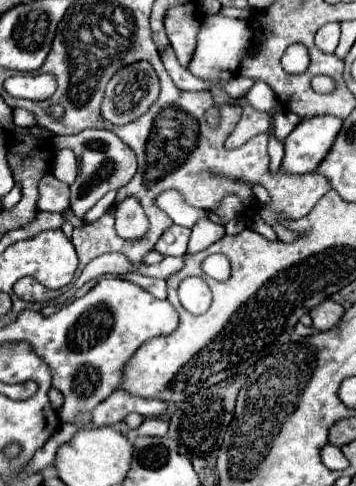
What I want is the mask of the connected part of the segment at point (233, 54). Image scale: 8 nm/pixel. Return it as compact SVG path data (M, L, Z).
M206 16L202 20L202 26L198 30L198 38L196 38L196 50L194 56L188 64L188 70L198 76L200 80L208 82L210 88L208 92L212 94L216 106L224 106L224 104L234 104L236 100L232 100L226 90L222 88L224 82L228 82L236 72L238 72L238 60L244 54L244 50L248 48L250 42L250 28L246 20L234 20L234 18L224 18L224 16Z

